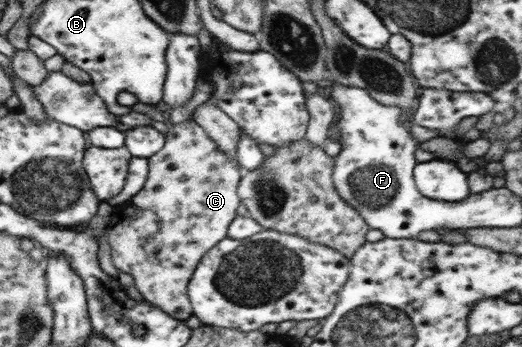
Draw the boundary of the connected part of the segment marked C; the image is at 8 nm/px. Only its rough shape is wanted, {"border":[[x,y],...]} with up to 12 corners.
{"border":[[193,118],[106,227],[151,306],[188,284],[242,204],[241,167]]}

